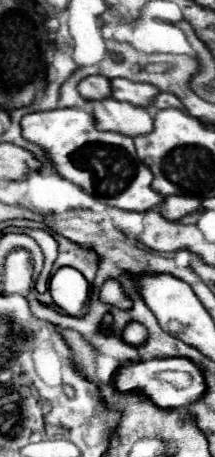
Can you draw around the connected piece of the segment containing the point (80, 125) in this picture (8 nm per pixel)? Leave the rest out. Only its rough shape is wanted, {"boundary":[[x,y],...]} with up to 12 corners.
{"boundary":[[86,110],[22,116],[62,178],[98,202],[146,212],[162,202],[132,138]]}

